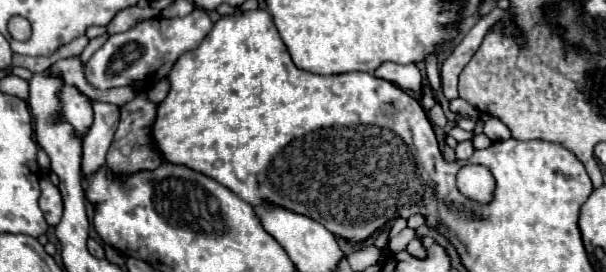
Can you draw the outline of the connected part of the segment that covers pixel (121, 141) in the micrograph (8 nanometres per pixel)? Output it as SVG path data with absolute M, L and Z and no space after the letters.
M137 94L129 104L121 106L119 128L115 132L113 144L107 154L107 168L111 174L127 176L127 174L133 174L139 170L155 170L163 162L159 150L155 148L153 134L151 134L151 126L155 122L155 118L157 118L157 104L153 104L147 98L147 94Z

